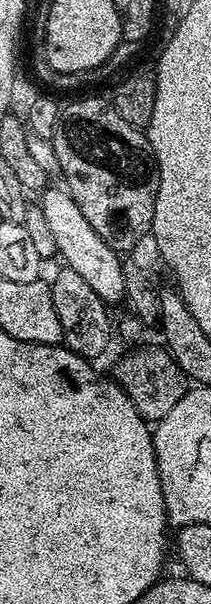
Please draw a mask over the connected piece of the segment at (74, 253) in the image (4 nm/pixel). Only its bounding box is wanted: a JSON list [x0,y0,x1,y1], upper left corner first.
[38,186,125,304]

